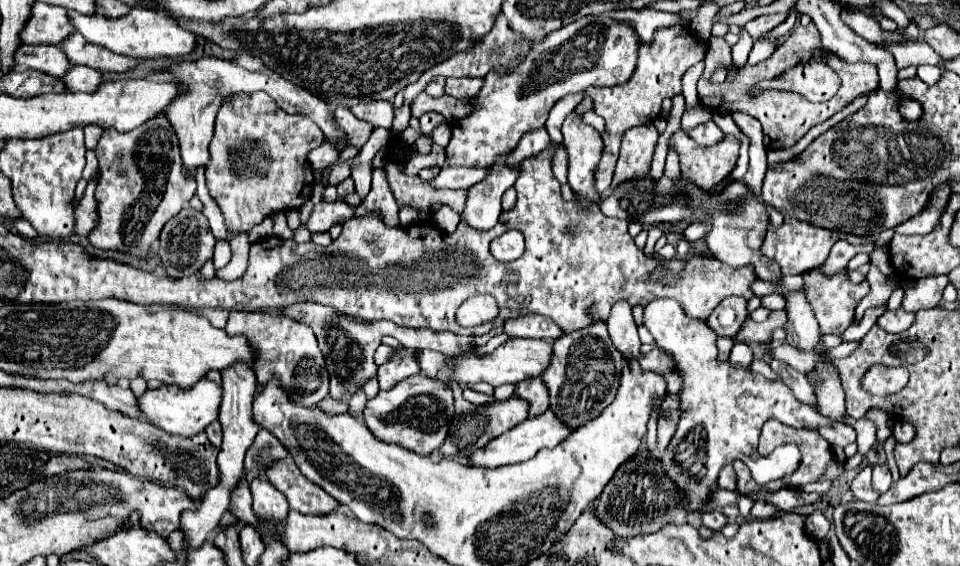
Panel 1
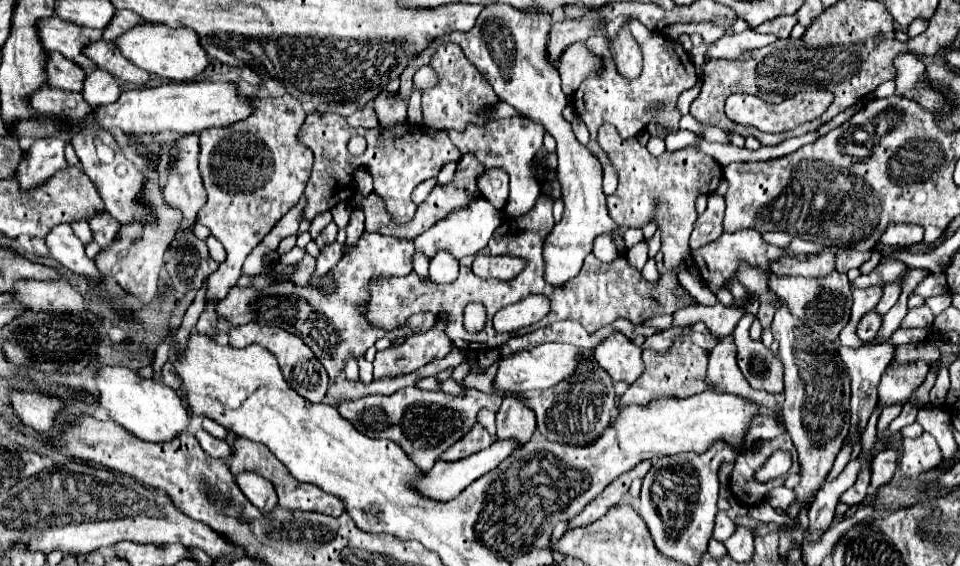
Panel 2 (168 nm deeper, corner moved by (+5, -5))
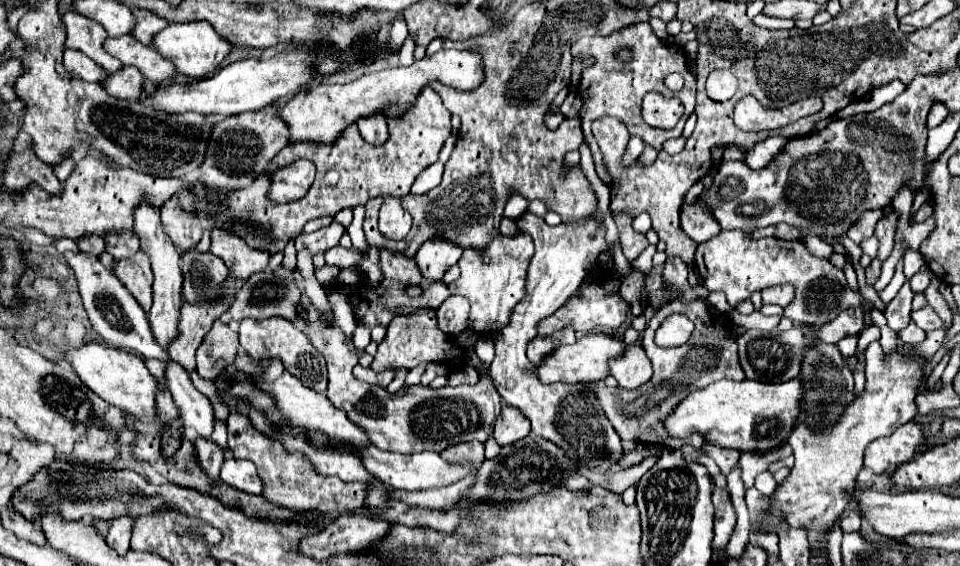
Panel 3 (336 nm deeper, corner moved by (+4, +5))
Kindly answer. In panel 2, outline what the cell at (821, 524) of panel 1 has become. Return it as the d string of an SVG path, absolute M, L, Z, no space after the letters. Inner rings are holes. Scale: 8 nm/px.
M763 501L761 504L757 504L757 506L751 506L749 508L749 515L756 520L766 522L766 523L776 523L779 526L794 526L794 520L791 520L789 516L785 515L785 513L779 514L777 513L771 505Z

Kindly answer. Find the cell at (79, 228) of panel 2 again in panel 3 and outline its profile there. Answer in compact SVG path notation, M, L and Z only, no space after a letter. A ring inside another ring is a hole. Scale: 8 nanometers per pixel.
M94 234L78 238L76 244L78 244L78 248L80 248L82 252L90 252L90 254L94 254L94 256L98 256L100 252L104 252L104 240L102 240L100 236L94 236Z

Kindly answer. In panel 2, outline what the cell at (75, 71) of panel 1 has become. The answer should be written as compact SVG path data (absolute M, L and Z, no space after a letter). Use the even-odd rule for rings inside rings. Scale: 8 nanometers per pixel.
M93 70L85 78L83 96L93 108L107 106L107 104L113 104L121 96L121 86L117 84L117 78L111 76L109 72Z

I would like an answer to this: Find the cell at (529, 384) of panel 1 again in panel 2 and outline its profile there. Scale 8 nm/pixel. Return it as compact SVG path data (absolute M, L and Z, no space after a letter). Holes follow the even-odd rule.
M511 396L503 398L503 404L497 412L497 440L513 440L515 444L525 444L533 432L535 414L519 400L511 400Z

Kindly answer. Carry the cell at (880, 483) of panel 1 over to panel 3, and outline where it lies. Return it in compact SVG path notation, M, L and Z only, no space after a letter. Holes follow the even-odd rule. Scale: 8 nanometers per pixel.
M908 422L900 426L892 436L878 438L870 444L864 454L864 466L874 474L892 472L896 466L912 460L922 442L924 438L920 424Z

